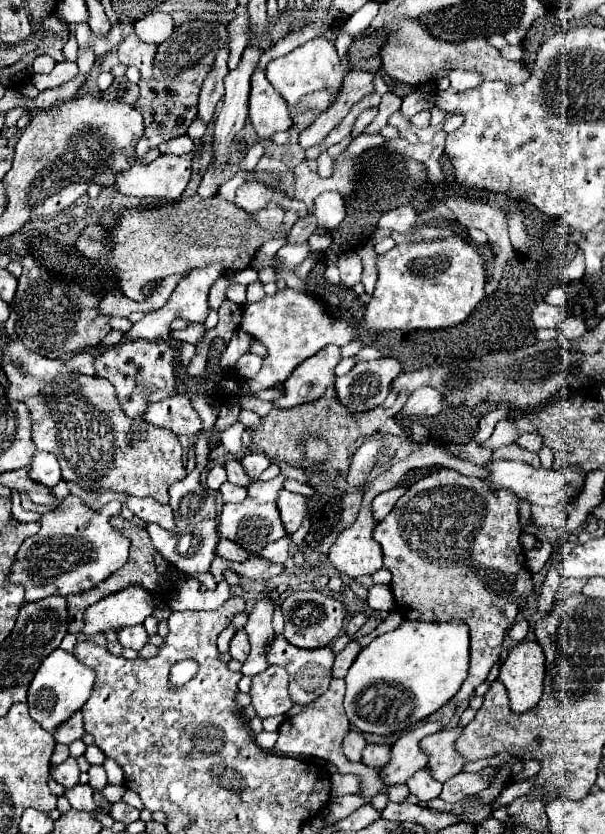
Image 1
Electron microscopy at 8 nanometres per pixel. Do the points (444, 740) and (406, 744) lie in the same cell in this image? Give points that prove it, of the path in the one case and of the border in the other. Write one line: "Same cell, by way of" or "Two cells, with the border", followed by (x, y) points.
Two cells, with the border (426, 768), (427, 763), (429, 763), (429, 756), (423, 751), (421, 741), (425, 737), (433, 735), (433, 733), (442, 731), (444, 727)

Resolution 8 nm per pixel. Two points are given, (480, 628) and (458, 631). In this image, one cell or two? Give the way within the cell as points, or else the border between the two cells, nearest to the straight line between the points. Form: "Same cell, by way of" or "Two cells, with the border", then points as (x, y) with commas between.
Two cells, with the border (405, 618), (413, 621), (439, 623), (457, 620), (464, 621), (469, 626), (470, 665), (468, 675), (454, 698)

